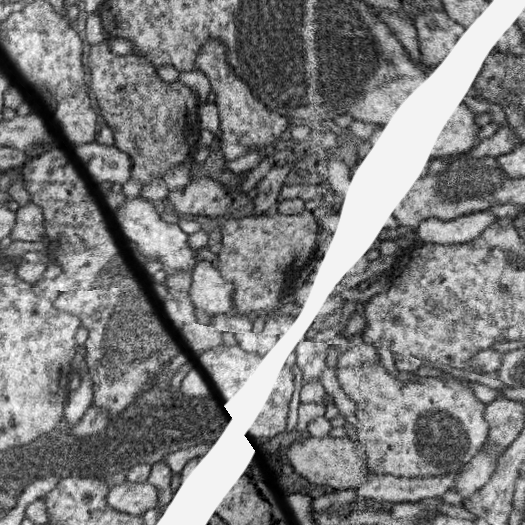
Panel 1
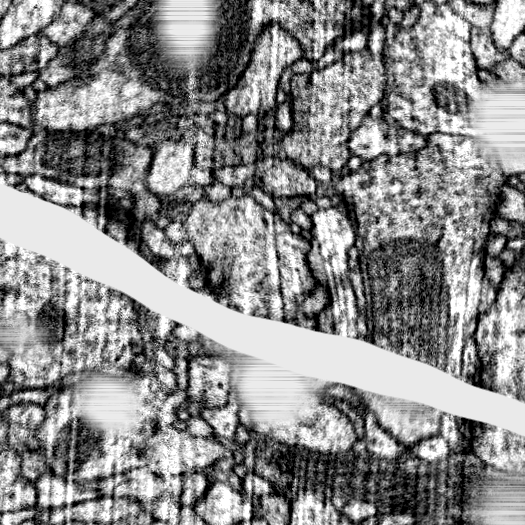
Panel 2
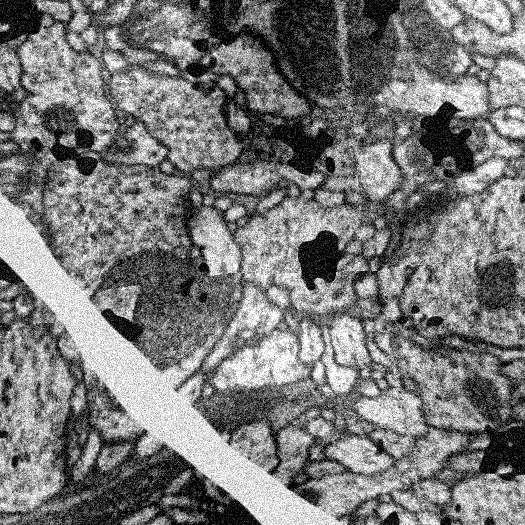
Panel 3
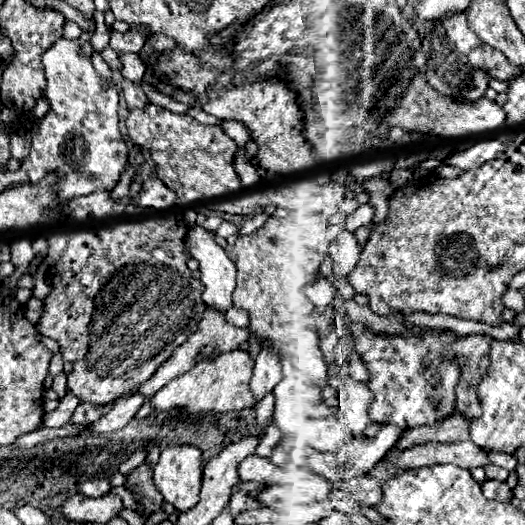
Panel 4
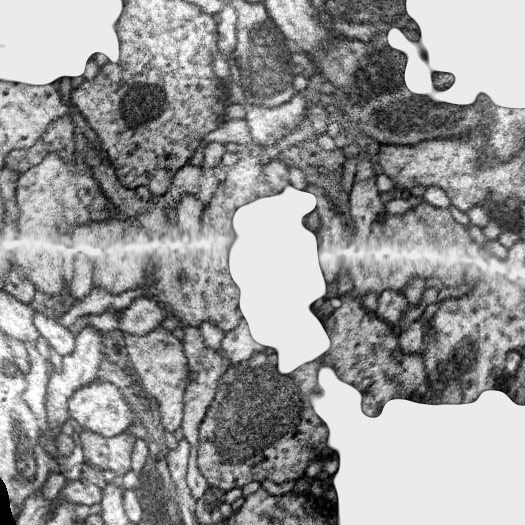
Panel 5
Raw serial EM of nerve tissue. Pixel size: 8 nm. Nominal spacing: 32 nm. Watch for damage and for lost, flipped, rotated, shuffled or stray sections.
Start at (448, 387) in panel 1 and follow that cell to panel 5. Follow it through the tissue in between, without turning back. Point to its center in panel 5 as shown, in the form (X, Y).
(51, 196)

